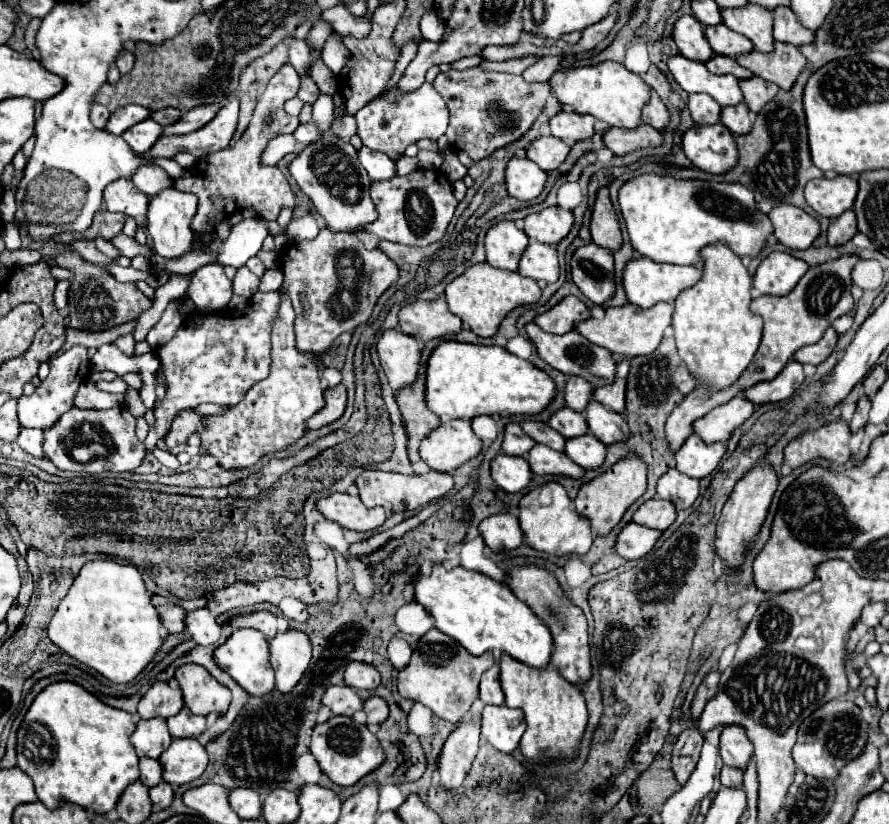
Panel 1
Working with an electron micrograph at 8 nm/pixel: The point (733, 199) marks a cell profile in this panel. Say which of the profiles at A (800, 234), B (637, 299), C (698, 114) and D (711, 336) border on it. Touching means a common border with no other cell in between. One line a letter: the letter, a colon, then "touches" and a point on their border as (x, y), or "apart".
A: touches (770, 222)
B: touches (666, 262)
C: apart
D: touches (723, 243)

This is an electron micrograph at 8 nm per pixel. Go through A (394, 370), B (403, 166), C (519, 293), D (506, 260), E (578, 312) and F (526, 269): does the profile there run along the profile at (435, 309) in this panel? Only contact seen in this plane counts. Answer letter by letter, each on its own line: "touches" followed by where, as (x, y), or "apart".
A: touches (411, 335)
B: apart
C: touches (449, 309)
D: apart
E: apart
F: apart

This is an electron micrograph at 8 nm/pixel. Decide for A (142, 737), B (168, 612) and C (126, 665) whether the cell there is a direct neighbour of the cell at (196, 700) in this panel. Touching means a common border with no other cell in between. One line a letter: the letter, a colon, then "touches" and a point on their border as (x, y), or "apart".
A: apart
B: apart
C: apart

